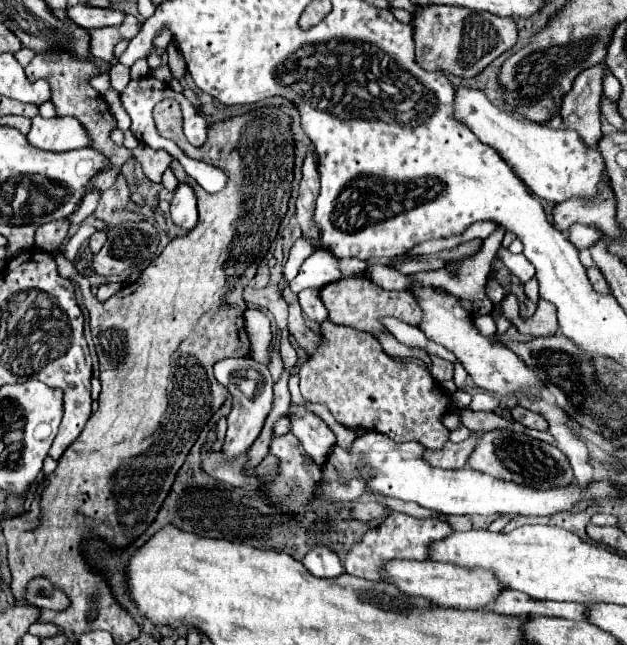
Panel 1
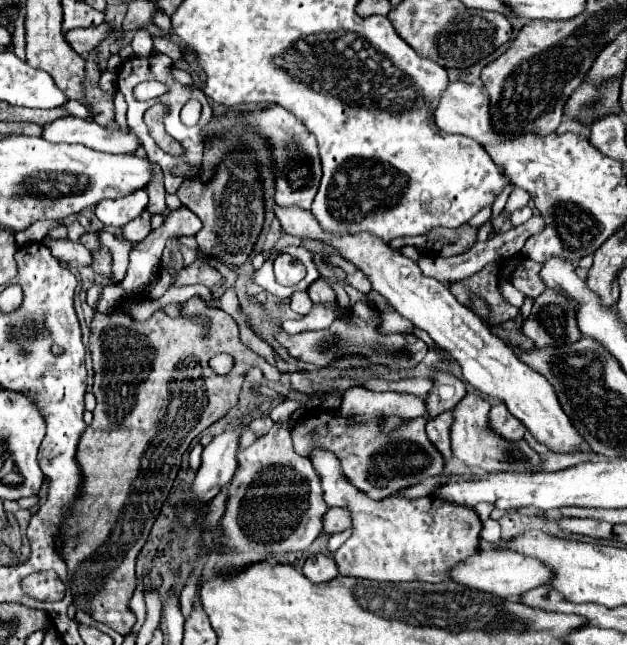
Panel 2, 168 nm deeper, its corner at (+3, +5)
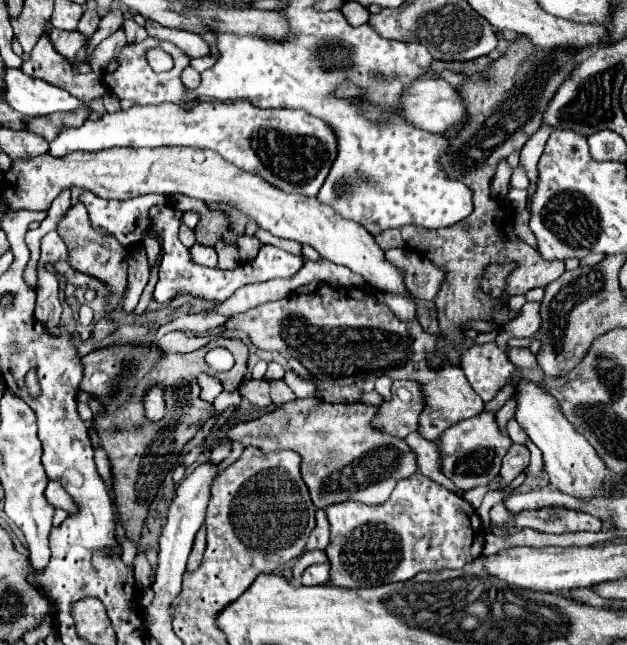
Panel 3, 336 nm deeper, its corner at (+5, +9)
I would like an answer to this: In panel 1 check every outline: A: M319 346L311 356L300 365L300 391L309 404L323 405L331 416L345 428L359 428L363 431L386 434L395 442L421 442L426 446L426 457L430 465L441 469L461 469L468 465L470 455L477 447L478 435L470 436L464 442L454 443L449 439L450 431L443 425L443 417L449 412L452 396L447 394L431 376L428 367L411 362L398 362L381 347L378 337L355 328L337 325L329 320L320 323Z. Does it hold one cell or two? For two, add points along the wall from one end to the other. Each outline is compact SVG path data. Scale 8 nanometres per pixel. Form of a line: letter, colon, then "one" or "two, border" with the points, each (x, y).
A: two, border (450, 441), (447, 441), (440, 449), (428, 449)

